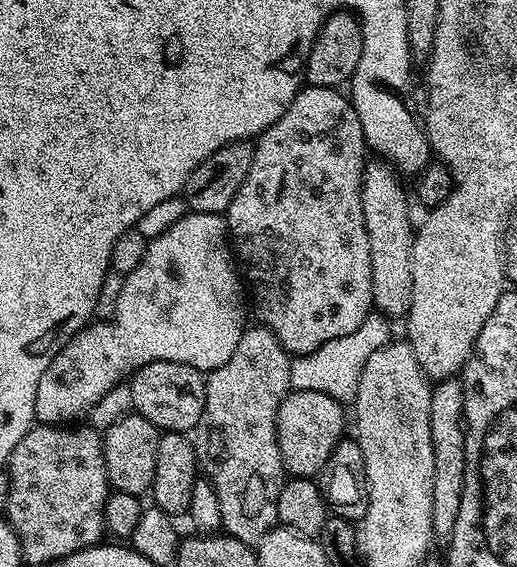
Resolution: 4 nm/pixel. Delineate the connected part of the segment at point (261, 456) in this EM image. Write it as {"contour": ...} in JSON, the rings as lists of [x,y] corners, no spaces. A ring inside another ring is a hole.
{"contour":[[[262,326],[244,327],[241,342],[233,350],[225,366],[217,366],[206,373],[205,406],[201,410],[199,424],[193,430],[195,459],[202,475],[217,490],[217,503],[221,505],[222,531],[228,536],[252,546],[258,545],[266,532],[276,527],[277,498],[283,489],[285,473],[277,446],[277,410],[287,393],[292,391],[290,368],[292,357],[277,342],[269,329]]]}

